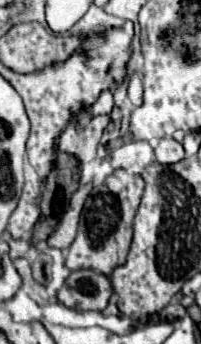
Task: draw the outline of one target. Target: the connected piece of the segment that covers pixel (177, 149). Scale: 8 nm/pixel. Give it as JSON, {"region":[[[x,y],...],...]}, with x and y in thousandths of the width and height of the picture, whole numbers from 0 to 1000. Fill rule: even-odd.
{"region":[[[821,395],[771,424],[771,459],[801,477],[871,477],[900,459],[920,459],[920,436],[910,436],[910,424],[881,407],[861,407],[851,395]]]}

